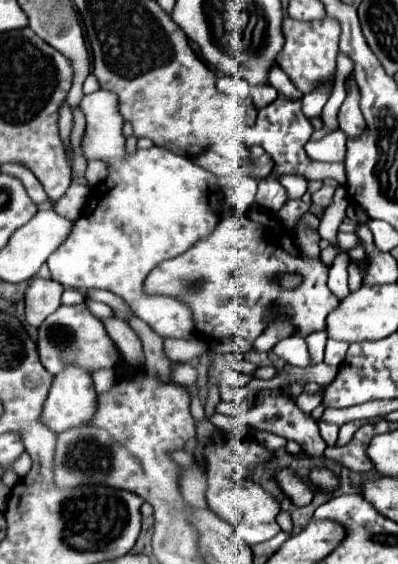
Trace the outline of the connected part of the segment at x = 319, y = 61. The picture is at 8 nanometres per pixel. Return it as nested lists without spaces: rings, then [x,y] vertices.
[[[285,16],[283,22],[285,32],[285,46],[279,54],[279,66],[281,70],[291,78],[291,82],[303,92],[309,94],[319,84],[327,82],[333,86],[335,82],[335,70],[337,70],[337,56],[339,56],[339,38],[341,26],[333,18],[325,17],[313,22],[299,22],[289,16]]]

